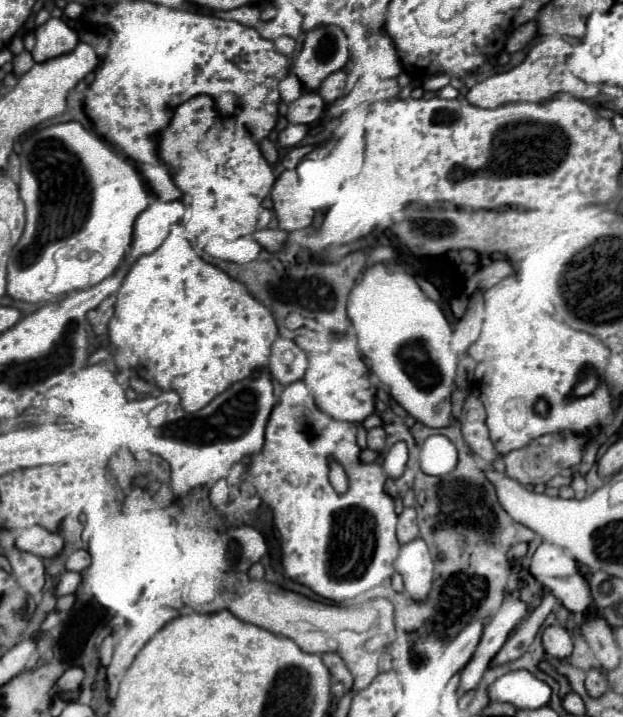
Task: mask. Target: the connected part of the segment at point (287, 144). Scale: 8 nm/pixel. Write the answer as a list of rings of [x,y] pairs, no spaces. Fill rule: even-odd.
[[[317,120],[317,122],[313,122],[313,124],[289,124],[283,132],[279,132],[277,144],[283,146],[283,148],[293,148],[293,146],[297,146],[297,144],[309,134],[309,130],[315,128],[319,122],[321,122],[321,120]]]

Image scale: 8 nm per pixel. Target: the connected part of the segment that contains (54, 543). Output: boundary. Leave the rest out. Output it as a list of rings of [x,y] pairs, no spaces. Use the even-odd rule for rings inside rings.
[[[33,526],[21,530],[17,546],[25,552],[33,552],[35,556],[53,558],[63,550],[63,536],[59,536],[57,532],[49,532],[41,526]]]

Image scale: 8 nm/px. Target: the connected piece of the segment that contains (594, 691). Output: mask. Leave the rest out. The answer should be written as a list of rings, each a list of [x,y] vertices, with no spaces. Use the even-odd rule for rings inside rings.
[[[591,668],[587,672],[587,680],[585,680],[585,686],[589,690],[591,696],[601,696],[605,690],[607,690],[607,682],[605,682],[605,674],[597,668]]]

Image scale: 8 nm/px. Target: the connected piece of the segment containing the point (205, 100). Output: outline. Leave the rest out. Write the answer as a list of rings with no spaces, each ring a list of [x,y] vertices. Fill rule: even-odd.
[[[195,96],[193,100],[175,108],[175,116],[169,128],[165,128],[165,132],[161,134],[159,156],[165,164],[173,168],[177,188],[189,198],[189,204],[203,218],[203,224],[211,234],[235,240],[257,230],[257,220],[263,210],[261,202],[265,200],[265,196],[269,196],[275,184],[275,172],[259,152],[259,146],[251,138],[247,128],[239,122],[239,114],[231,118],[219,118],[209,96]]]

